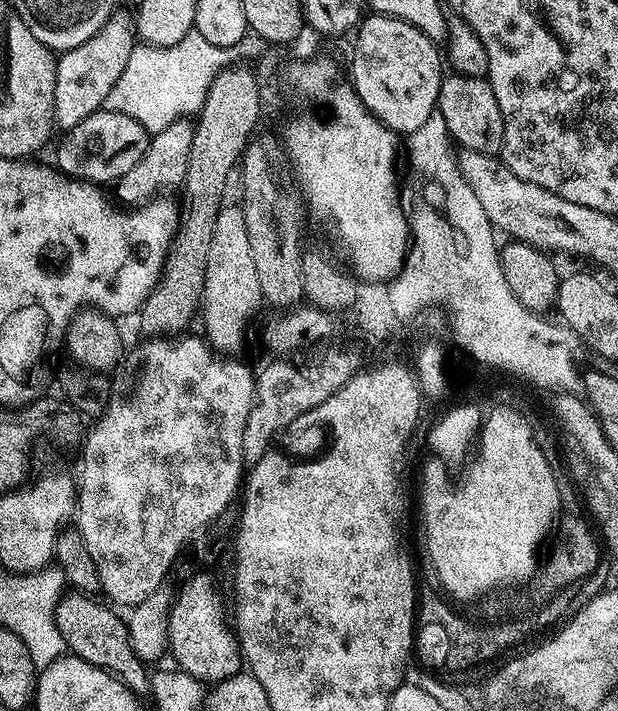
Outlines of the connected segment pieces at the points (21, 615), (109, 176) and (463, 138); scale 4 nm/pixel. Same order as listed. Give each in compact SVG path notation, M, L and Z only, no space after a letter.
M58 566L38 568L35 572L8 574L4 580L4 596L8 600L36 600L36 608L28 604L16 604L12 608L10 629L26 644L30 658L37 669L43 670L65 655L64 639L56 625L56 602L66 592L66 581Z
M99 110L78 122L72 129L63 133L60 145L56 148L55 167L65 176L78 180L90 180L101 186L118 182L146 154L150 134L134 118L117 112Z
M448 74L440 81L440 99L438 110L442 118L446 118L448 135L461 149L469 148L478 154L499 157L504 141L504 127L502 126L502 110L498 110L498 98L494 98L494 90L483 76L457 76Z

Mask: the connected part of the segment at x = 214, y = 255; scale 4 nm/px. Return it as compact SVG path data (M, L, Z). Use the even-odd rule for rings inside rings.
M225 203L216 216L214 234L210 238L210 258L206 258L206 282L202 301L202 320L207 343L217 353L236 354L244 344L248 323L262 308L264 295L258 286L254 258L250 258L250 242L246 234L246 218L239 203Z

